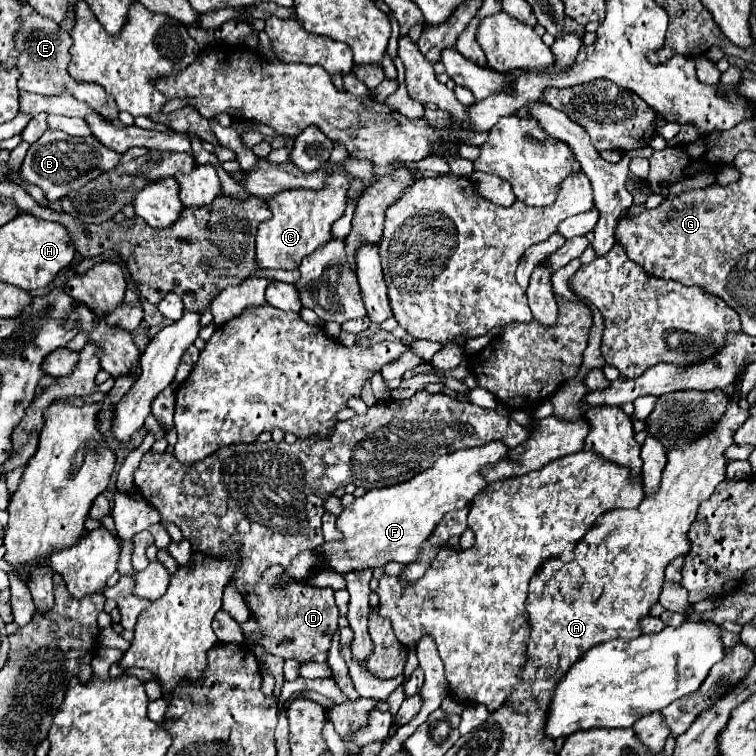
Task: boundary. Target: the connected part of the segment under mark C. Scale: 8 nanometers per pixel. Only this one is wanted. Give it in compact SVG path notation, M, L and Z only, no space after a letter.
M329 174L321 190L287 190L271 196L267 206L271 218L259 224L257 230L257 264L259 268L283 268L295 270L299 262L313 250L331 240L331 226L339 220L347 206L349 178L339 174Z

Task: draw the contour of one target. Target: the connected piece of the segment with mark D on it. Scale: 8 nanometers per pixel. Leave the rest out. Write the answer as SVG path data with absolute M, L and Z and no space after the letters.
M279 564L269 566L261 574L261 580L255 584L255 588L243 596L243 600L251 612L251 618L261 628L263 636L259 638L259 646L263 646L267 654L281 656L283 660L295 658L299 662L309 662L315 654L331 648L339 618L333 590L309 584L289 584L283 592L279 592L277 588L271 588L271 584L275 584L281 574L283 568Z

